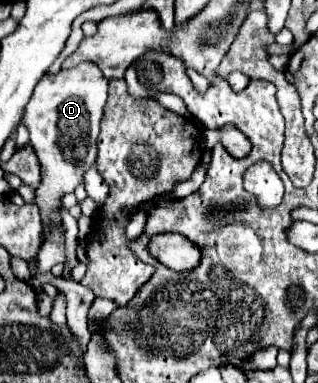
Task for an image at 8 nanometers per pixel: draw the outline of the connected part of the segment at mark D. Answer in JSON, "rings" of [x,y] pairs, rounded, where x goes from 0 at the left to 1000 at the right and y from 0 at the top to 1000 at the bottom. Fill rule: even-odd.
{"rings":[[[258,162],[182,193],[145,193],[82,277],[75,329],[94,345],[94,376],[132,433],[132,480],[113,496],[113,533],[157,606],[164,585],[189,580],[182,538],[208,501],[233,501],[239,480],[264,470],[264,449],[302,418],[302,360],[314,345],[321,282],[333,272],[340,209],[289,162]]]}

